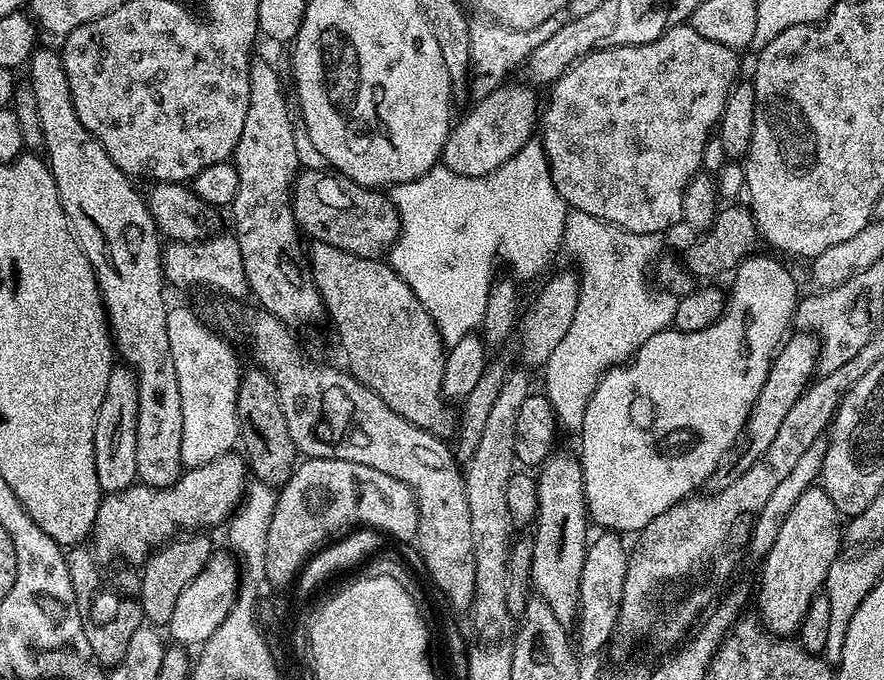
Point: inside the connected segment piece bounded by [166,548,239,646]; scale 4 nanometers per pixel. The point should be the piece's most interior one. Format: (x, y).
(202, 606)

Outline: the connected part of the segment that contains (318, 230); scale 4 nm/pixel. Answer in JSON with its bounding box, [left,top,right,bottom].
[292,169,400,259]

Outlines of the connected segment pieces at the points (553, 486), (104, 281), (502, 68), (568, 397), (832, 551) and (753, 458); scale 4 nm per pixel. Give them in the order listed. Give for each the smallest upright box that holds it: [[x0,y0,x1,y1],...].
[[530,449,590,628],[26,47,182,489],[469,16,561,100],[542,210,677,438],[759,486,842,638],[722,331,820,469]]

